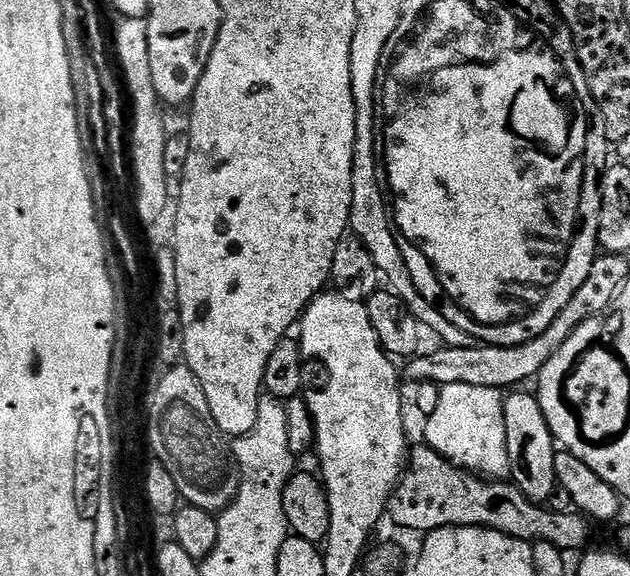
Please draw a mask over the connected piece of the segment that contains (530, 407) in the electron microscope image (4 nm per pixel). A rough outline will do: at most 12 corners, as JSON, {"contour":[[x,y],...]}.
{"contour":[[535,394],[504,401],[511,482],[547,504],[558,444]]}

